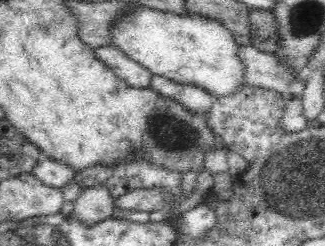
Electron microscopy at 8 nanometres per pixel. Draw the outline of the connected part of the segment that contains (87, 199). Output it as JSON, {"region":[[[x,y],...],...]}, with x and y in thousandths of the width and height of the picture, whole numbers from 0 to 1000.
{"region":[[[317,756],[262,768],[240,789],[228,817],[231,890],[265,915],[289,915],[317,902],[317,890],[342,886],[357,837],[348,801]]]}

